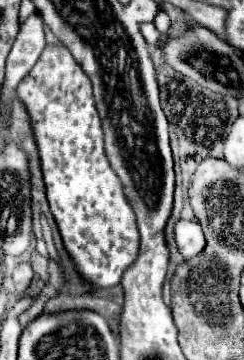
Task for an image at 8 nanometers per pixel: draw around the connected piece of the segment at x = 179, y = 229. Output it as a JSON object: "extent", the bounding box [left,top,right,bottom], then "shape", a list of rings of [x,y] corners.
{"extent":[175,218,205,258],"shape":[[[179,218],[175,224],[175,242],[183,258],[193,258],[205,248],[205,236],[195,220]]]}

